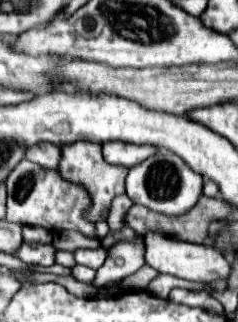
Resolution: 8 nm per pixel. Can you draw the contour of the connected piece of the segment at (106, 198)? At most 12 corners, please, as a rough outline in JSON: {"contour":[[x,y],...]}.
{"contour":[[98,143],[60,145],[58,173],[82,185],[98,223],[124,193],[126,167],[102,159]]}

